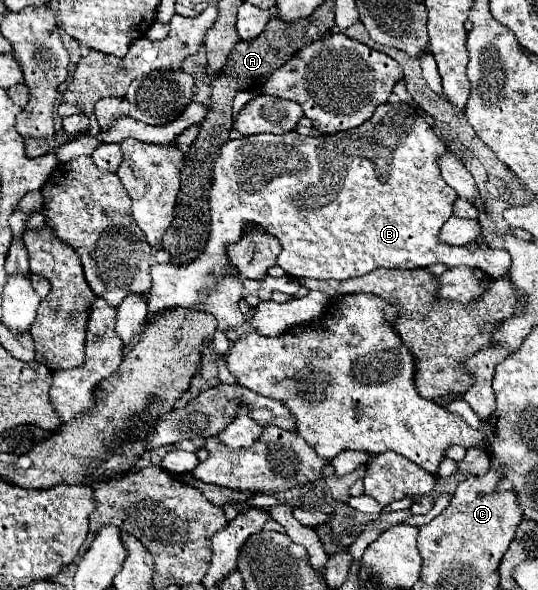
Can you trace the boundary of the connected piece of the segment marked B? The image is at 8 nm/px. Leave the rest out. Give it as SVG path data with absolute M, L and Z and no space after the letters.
M385 103L385 105L379 105L377 109L375 109L375 113L373 113L373 117L369 119L369 121L365 121L361 127L357 127L357 129L351 129L351 131L341 131L341 133L333 133L333 135L317 135L317 137L305 137L305 135L299 135L297 131L289 131L289 133L283 133L282 135L274 135L274 134L254 134L249 136L242 136L239 139L231 139L229 143L225 143L223 147L221 147L221 153L219 153L219 157L215 159L215 167L213 167L213 187L211 187L211 193L209 193L209 207L211 207L211 233L209 233L209 239L207 239L207 247L205 247L205 253L199 257L199 259L195 259L195 261L191 261L187 267L175 267L173 263L153 263L153 267L151 267L151 277L153 277L153 287L151 287L151 291L149 291L149 315L147 315L147 319L151 317L151 315L155 315L155 313L159 313L159 311L163 311L163 309L167 309L167 307L189 307L189 309L193 309L193 307L197 307L197 309L201 309L201 311L207 311L207 313L211 313L211 315L215 315L215 319L217 319L217 329L215 329L215 337L213 337L213 341L215 341L215 353L219 355L219 357L225 357L227 355L227 351L229 351L229 347L231 347L231 341L227 339L227 329L237 329L241 323L245 323L245 317L243 317L243 313L239 313L239 301L243 299L243 284L240 280L240 274L238 270L230 263L229 259L227 259L227 245L229 243L235 243L239 237L241 237L241 233L243 233L243 221L251 221L251 223L255 223L255 225L259 225L263 231L267 231L267 233L271 233L271 235L275 235L279 241L281 241L281 245L283 245L283 251L281 251L281 255L279 255L279 265L291 275L291 277L311 277L311 279L349 279L349 277L357 277L357 275L365 275L365 273L369 273L369 271L373 271L373 269L379 269L379 267L387 267L387 269L417 269L417 267L429 267L429 265L433 265L433 263L443 263L443 265L447 265L447 267L457 267L457 265L469 265L469 267L481 267L485 273L489 273L493 279L501 279L501 277L505 277L505 275L509 275L509 269L511 269L511 259L509 259L509 253L505 251L505 249L487 249L487 251L483 251L483 249L471 249L471 245L463 245L463 247L447 247L447 245L441 245L439 243L439 239L437 239L437 233L439 233L439 229L443 227L443 223L451 217L451 209L453 209L453 203L455 203L455 199L457 199L457 195L455 195L455 191L453 191L453 187L449 187L447 183L445 183L445 179L441 177L441 169L439 169L439 157L443 155L443 153L447 153L449 151L449 145L447 145L447 141L443 141L435 131L433 131L433 127L427 123L427 119L421 115L421 111L417 109L417 107L411 107L411 105L405 105L405 103Z

